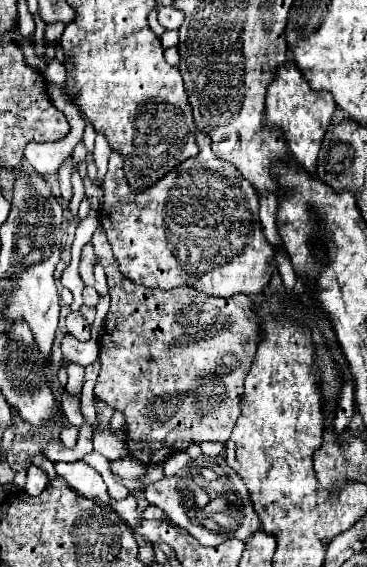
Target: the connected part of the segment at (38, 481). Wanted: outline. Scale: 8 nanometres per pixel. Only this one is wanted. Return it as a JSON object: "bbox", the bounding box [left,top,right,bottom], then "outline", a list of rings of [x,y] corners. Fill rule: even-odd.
{"bbox":[25,466,49,496],"outline":[[[29,466],[29,468],[27,468],[25,492],[27,492],[29,496],[41,494],[41,492],[47,488],[47,484],[49,484],[49,478],[47,478],[47,474],[45,474],[41,468],[37,468],[37,466]]]}

